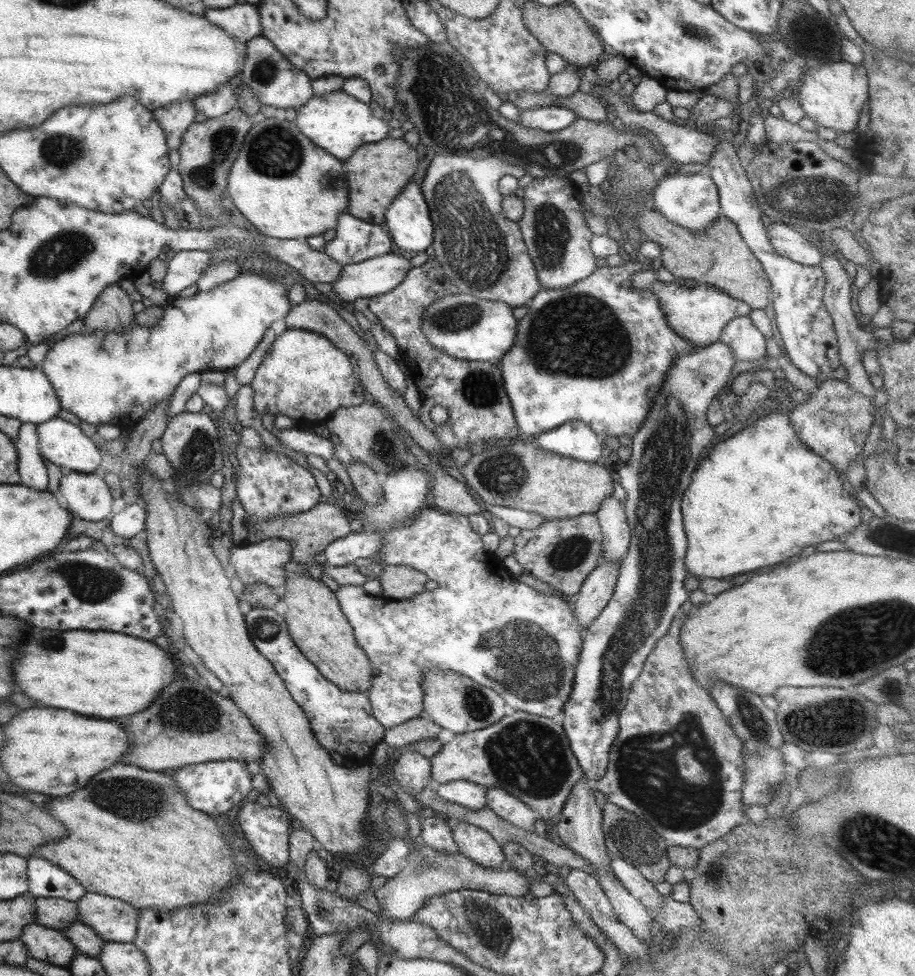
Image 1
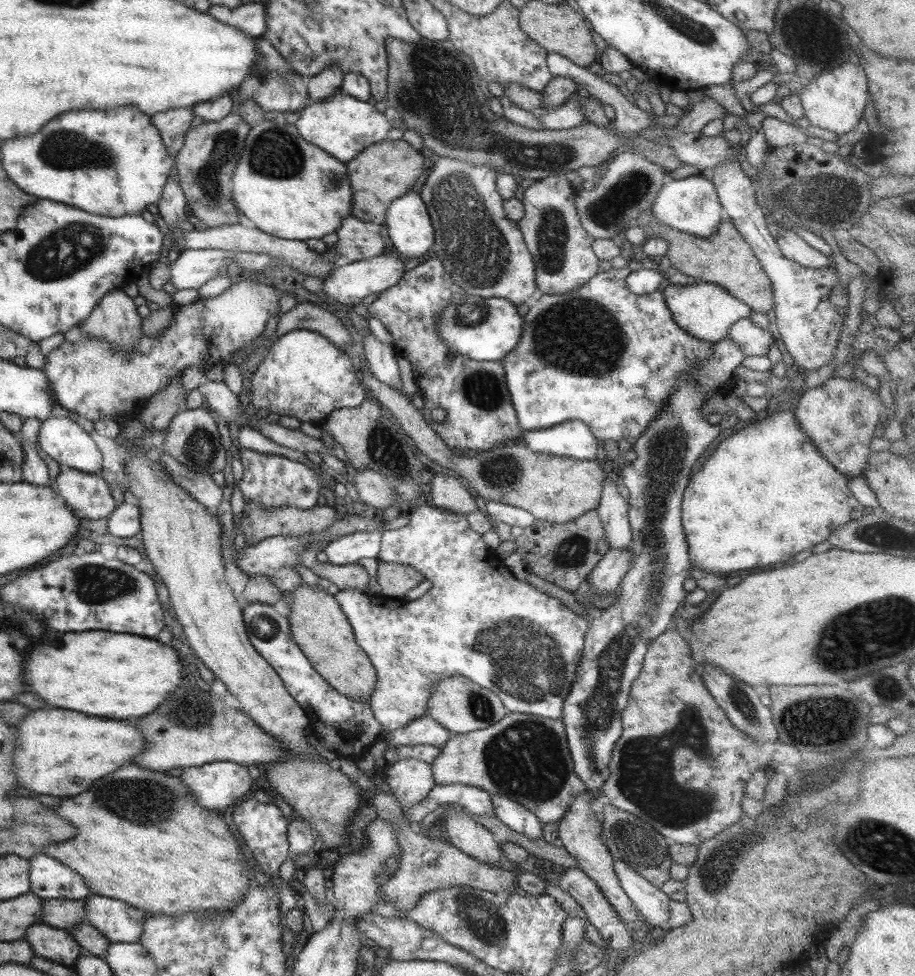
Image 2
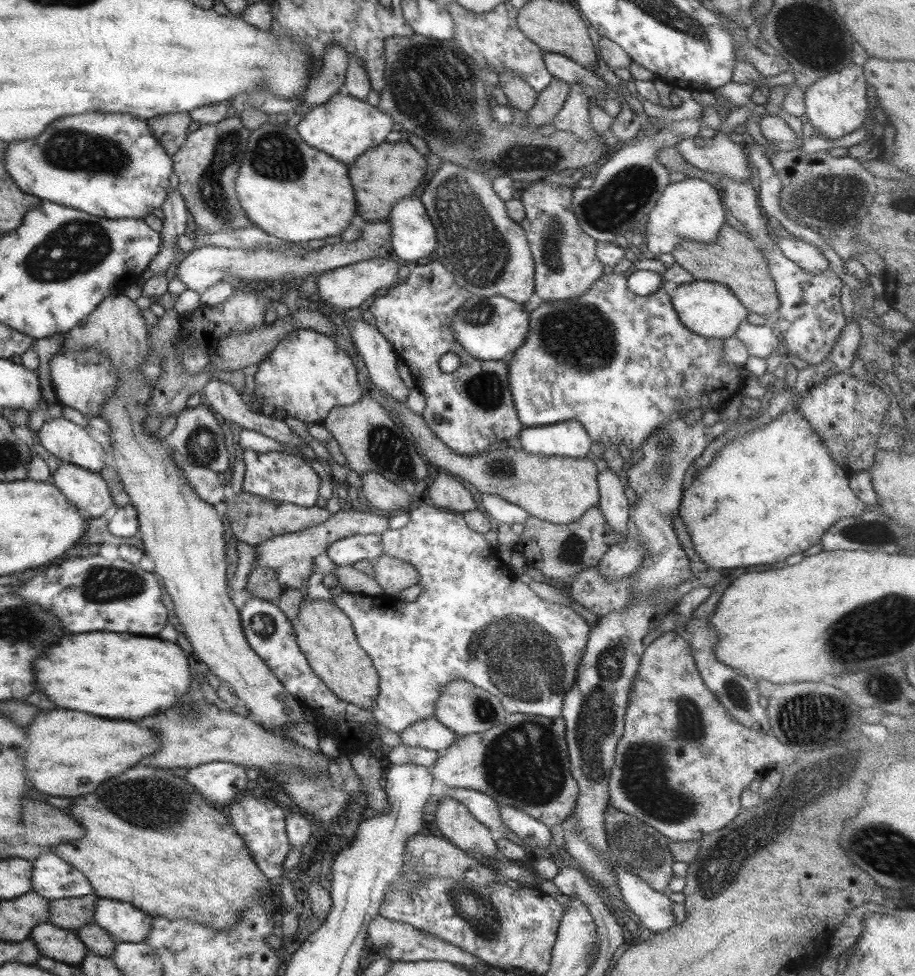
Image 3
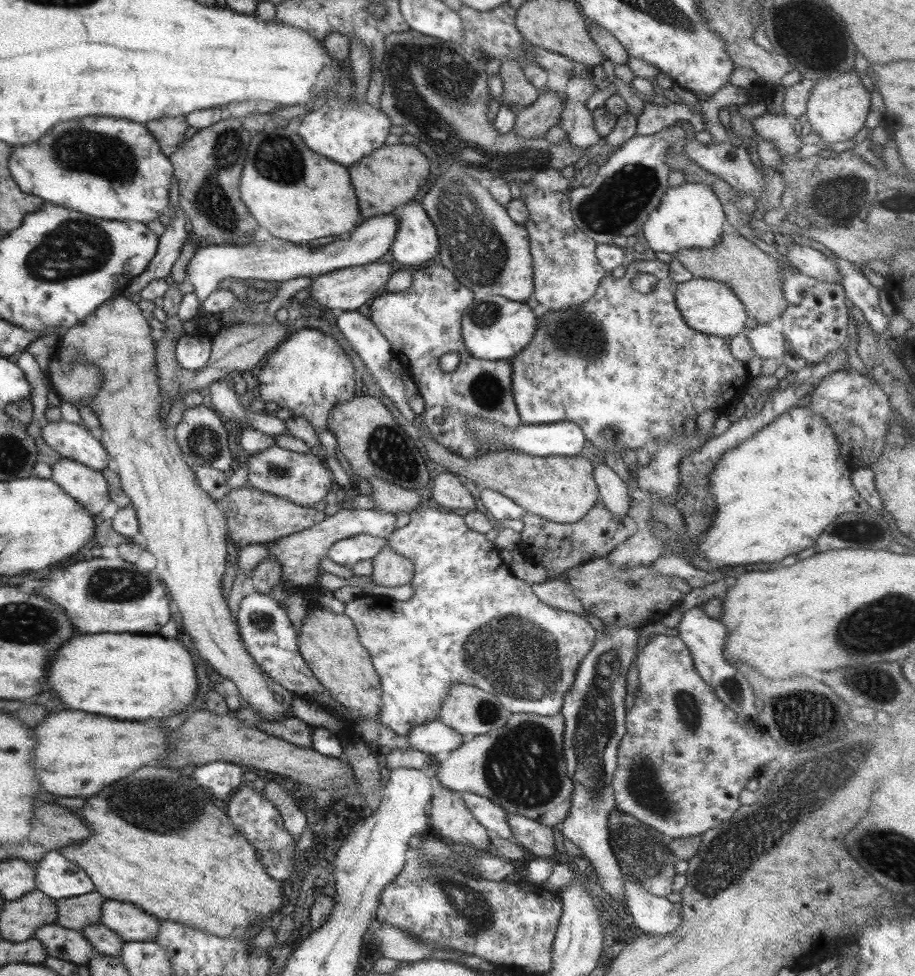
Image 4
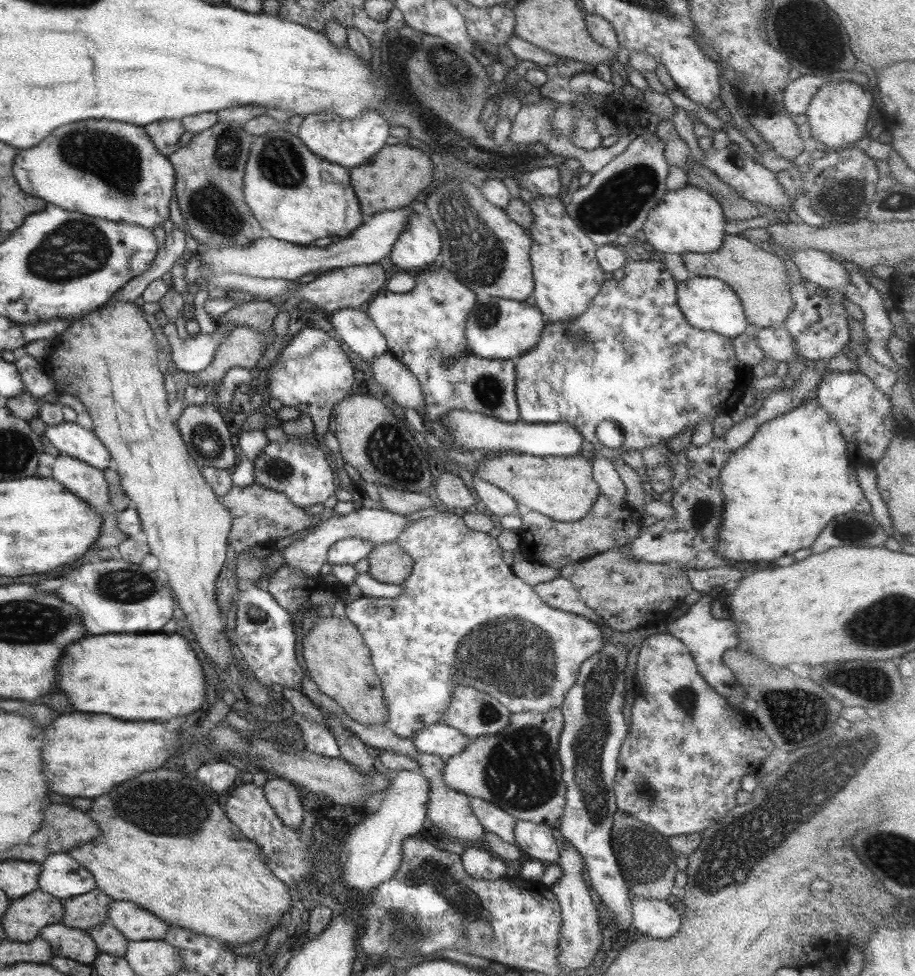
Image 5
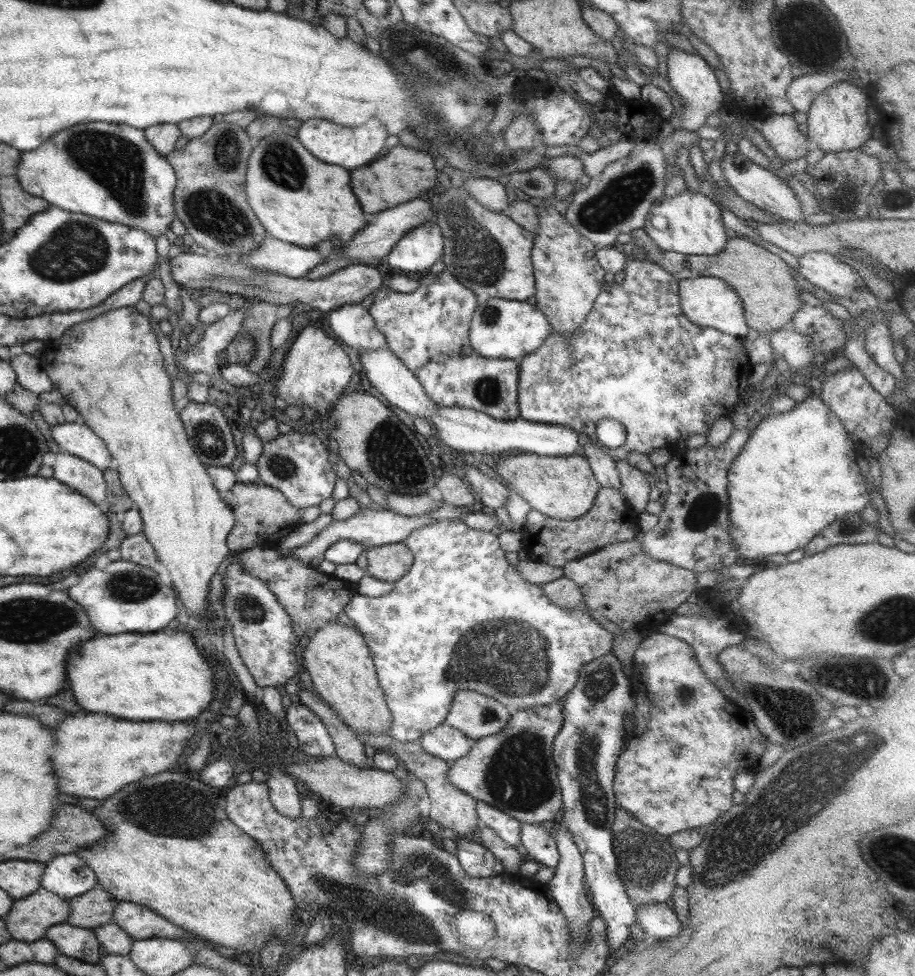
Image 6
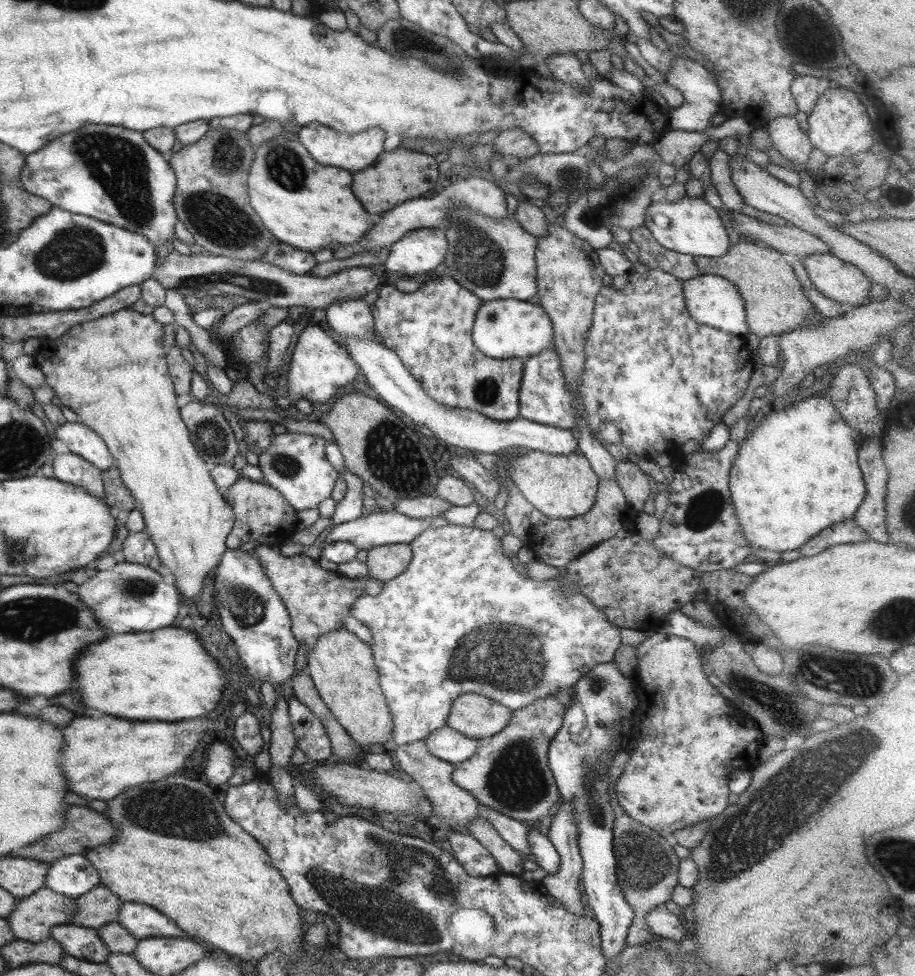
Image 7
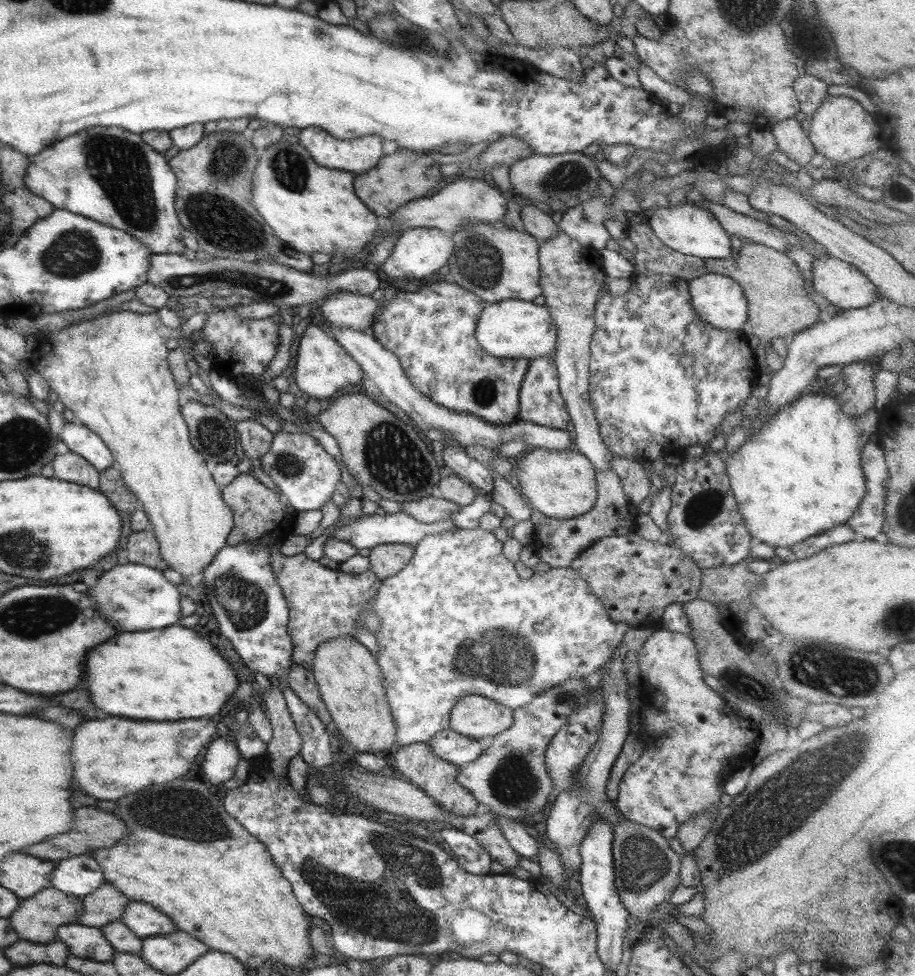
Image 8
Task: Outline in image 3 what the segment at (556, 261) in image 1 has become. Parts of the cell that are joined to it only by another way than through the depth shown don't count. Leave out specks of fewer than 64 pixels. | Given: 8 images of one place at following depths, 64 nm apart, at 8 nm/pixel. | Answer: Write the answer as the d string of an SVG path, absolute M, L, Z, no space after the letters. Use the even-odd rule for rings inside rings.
M543 181L535 182L530 187L524 188L521 196L526 216L519 225L526 231L526 236L531 248L535 264L535 292L542 302L554 302L555 300L570 300L586 294L590 287L603 275L604 265L597 257L597 240L588 236L579 226L576 215L572 210L573 186L556 187Z

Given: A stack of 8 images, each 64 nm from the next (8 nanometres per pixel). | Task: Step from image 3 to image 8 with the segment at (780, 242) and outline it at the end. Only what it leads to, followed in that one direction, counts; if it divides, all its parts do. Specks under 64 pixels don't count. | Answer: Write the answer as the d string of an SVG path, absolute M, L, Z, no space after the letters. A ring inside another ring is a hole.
M829 255L813 262L813 286L843 310L866 308L878 300L877 286L863 272Z

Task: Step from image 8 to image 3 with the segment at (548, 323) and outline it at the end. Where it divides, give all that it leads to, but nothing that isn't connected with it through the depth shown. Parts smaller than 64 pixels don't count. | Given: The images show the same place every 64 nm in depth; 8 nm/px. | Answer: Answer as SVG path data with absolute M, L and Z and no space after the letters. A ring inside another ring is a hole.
M471 295L469 300L456 311L451 329L460 345L475 359L483 361L507 360L523 346L530 332L530 314L523 305L502 295L478 297Z

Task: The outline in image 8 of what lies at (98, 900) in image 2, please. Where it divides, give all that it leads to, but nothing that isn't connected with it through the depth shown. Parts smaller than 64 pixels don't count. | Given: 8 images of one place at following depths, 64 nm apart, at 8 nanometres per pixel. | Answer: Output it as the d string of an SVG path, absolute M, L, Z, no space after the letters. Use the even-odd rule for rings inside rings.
M130 900L120 920L141 939L178 931L167 914L145 902Z

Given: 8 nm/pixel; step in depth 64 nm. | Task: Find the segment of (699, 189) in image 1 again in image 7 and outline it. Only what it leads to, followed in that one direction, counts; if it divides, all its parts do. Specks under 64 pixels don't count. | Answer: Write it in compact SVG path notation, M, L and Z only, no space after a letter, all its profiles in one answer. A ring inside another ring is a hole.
M686 195L682 199L669 202L660 197L646 209L644 225L664 248L693 257L718 258L724 256L731 245L718 209L706 203L703 198L690 198ZM656 214L664 214L668 218L668 225L658 226L652 219Z

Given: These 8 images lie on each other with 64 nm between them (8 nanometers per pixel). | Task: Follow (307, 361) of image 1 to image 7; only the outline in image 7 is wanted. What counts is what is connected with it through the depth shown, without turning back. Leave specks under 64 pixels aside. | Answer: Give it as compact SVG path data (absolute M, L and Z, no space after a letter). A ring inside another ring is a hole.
M308 326L301 333L299 341L294 349L291 367L287 380L288 397L293 404L298 400L308 400L326 403L338 388L352 384L358 376L359 366L352 360L351 354L345 347L336 343L322 328Z

